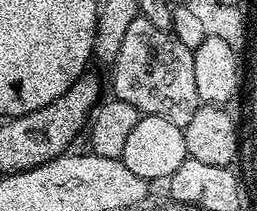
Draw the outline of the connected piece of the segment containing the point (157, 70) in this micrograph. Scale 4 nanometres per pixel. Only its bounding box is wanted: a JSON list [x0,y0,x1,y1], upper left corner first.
[110,17,202,127]

